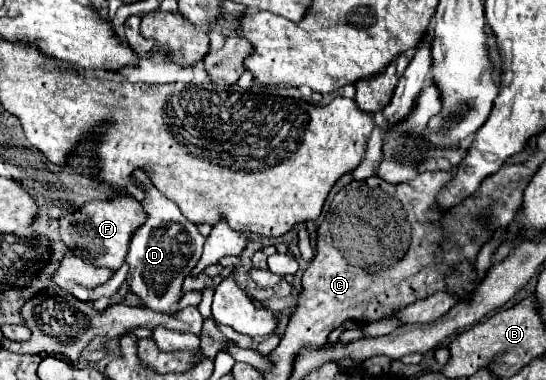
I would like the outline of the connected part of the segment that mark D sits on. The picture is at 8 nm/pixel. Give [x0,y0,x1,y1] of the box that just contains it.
[126,172,204,314]

